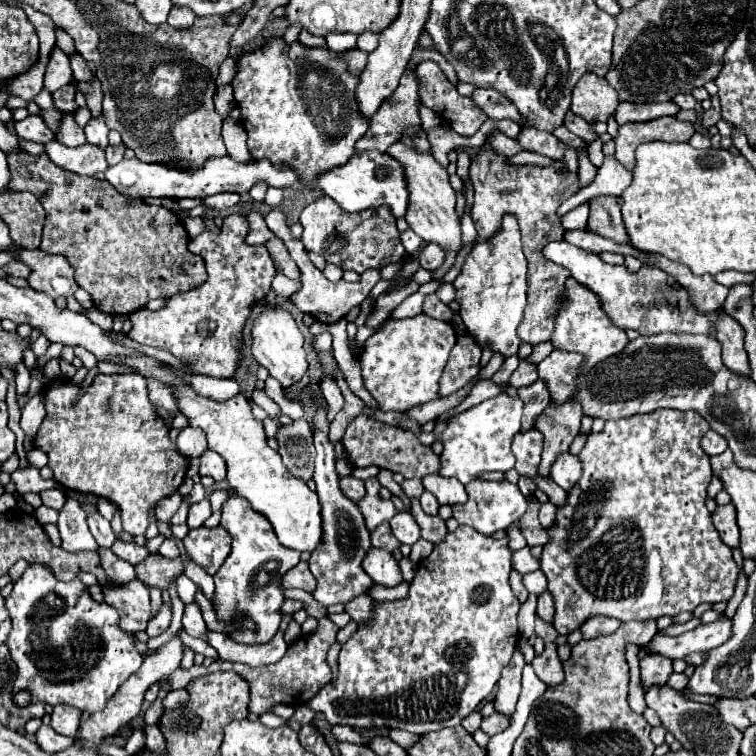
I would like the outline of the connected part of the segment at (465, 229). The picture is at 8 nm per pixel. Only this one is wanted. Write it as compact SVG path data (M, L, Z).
M470 213L462 215L462 241L464 241L464 247L474 245L474 241L476 241L476 229L474 229Z

